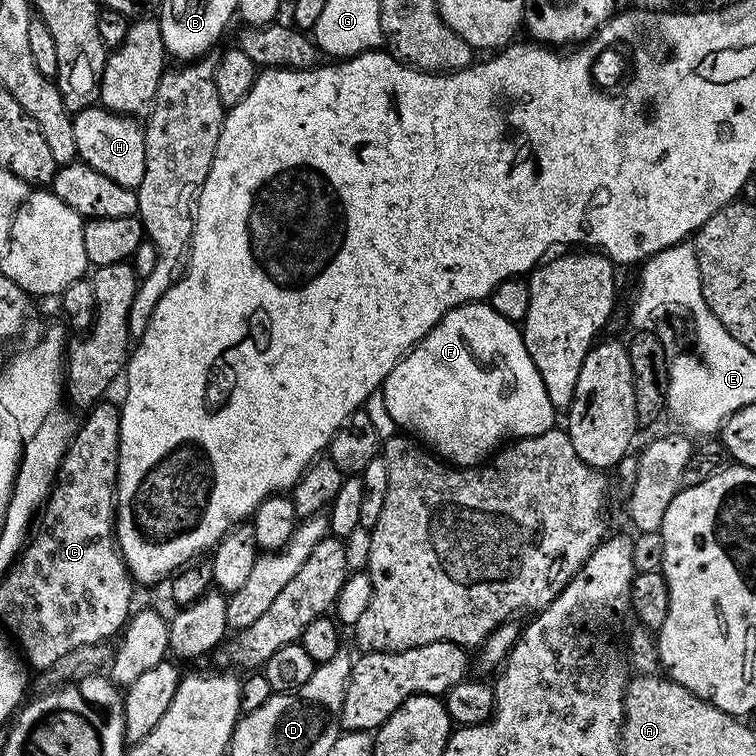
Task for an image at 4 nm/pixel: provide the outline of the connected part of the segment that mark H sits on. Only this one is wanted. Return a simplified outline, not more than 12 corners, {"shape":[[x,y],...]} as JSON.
{"shape":[[103,106],[75,113],[79,163],[118,186],[146,174],[139,119]]}

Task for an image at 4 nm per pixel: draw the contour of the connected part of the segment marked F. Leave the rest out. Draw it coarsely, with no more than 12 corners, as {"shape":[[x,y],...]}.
{"shape":[[449,310],[384,379],[437,457],[485,463],[557,423],[521,329]]}

